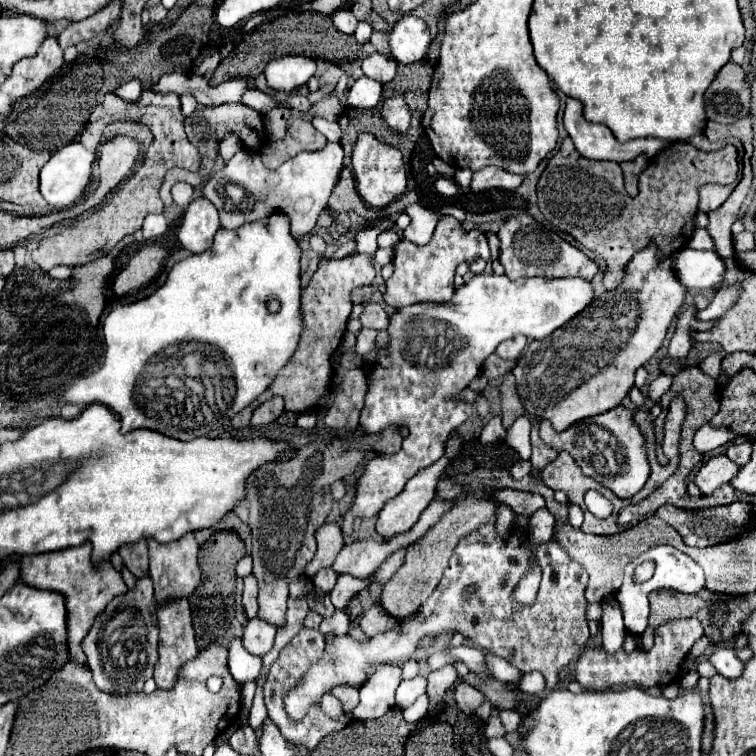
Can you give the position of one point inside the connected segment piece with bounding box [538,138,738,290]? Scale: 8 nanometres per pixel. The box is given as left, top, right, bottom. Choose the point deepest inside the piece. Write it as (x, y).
(573, 193)

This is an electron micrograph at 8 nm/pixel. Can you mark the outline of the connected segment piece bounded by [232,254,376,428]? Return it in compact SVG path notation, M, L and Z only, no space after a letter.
M352 254L352 256L340 258L340 260L322 258L318 262L318 270L314 272L308 288L302 294L300 312L302 312L302 320L304 320L304 328L302 328L304 332L300 336L298 348L294 350L288 364L276 374L270 388L266 392L262 392L258 400L248 404L244 410L240 410L232 418L234 428L246 428L250 424L250 416L252 416L254 408L272 396L282 396L286 402L286 410L294 410L294 412L306 412L308 408L318 404L318 400L328 392L330 372L332 372L330 358L332 358L334 350L338 348L338 344L342 342L346 322L352 312L350 292L358 286L372 284L374 276L376 276L376 270L372 266L372 258L366 254Z

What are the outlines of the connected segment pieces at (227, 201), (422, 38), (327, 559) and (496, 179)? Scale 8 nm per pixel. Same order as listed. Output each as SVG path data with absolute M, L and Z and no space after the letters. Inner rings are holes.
M328 142L322 150L300 152L300 156L294 156L280 168L270 170L262 164L258 154L240 150L228 164L212 174L202 192L204 198L208 198L220 212L220 222L226 230L236 230L242 224L264 220L272 212L282 212L290 218L292 236L300 240L302 236L312 232L318 214L326 208L330 192L340 178L342 158L342 146L338 142Z
M406 14L390 32L390 54L400 64L418 62L430 46L430 32L422 18Z
M322 524L316 530L316 542L318 542L318 550L316 550L314 562L304 572L304 576L310 578L310 580L316 576L318 570L328 568L328 566L334 564L336 554L344 546L344 540L342 540L342 534L340 534L340 526L338 524Z
M488 166L488 168L474 172L470 188L472 188L472 192L484 192L490 188L512 190L512 188L518 188L520 184L522 184L520 176L506 172L506 170L500 170L500 168L494 168L494 166Z

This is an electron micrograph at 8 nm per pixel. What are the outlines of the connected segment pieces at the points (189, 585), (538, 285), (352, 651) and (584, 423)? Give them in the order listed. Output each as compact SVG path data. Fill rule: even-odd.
M186 534L184 538L160 544L156 540L148 540L150 552L150 578L154 582L154 598L158 604L166 604L170 600L188 598L200 584L200 568L198 568L198 542L194 534Z
M480 274L480 276L474 276L474 278L470 278L468 282L464 282L460 288L456 288L456 292L454 292L454 296L452 296L450 302L444 302L444 304L428 304L428 302L424 302L424 304L412 304L412 306L400 308L396 314L392 314L392 316L390 316L390 354L388 354L386 350L380 350L380 354L378 354L378 364L374 366L372 374L370 374L368 380L366 380L366 382L368 382L368 394L366 394L364 410L362 410L362 414L360 414L360 426L362 426L364 432L380 432L380 430L384 430L388 424L400 424L400 426L406 426L410 432L408 432L408 436L406 436L406 448L402 448L400 452L396 452L396 454L392 454L392 456L378 456L378 458L374 458L374 460L368 460L366 470L364 470L360 482L358 482L358 488L356 488L354 506L352 506L344 516L341 528L343 534L352 534L353 520L356 516L360 516L360 518L372 518L372 516L376 516L376 514L380 512L380 508L382 508L392 496L396 496L396 494L402 492L404 484L406 484L418 470L422 470L422 468L434 464L438 458L444 456L446 440L448 440L450 434L472 414L472 404L458 402L456 396L458 396L460 390L464 390L464 388L468 386L470 380L474 380L474 378L480 374L480 368L482 368L484 360L496 350L496 346L498 346L502 340L508 340L508 338L518 336L518 334L524 334L524 336L530 338L530 340L546 338L546 336L550 336L554 330L558 330L562 324L566 324L568 320L572 320L578 312L582 312L582 310L594 300L594 296L596 296L596 294L594 294L592 282L588 282L588 280L584 280L584 278L552 278L552 280L544 280L544 278L520 278L520 280L512 282L508 276L496 276L496 274L490 274L490 276L488 276L488 274Z
M486 522L486 524L480 524L480 528L476 528L474 532L466 534L460 538L458 546L454 548L450 560L448 560L448 568L444 570L444 576L440 580L440 584L436 586L436 590L430 594L430 598L420 606L420 610L416 612L414 618L410 620L404 620L400 622L396 628L384 632L384 634L378 634L378 636L372 636L364 642L344 634L344 636L336 636L334 640L330 640L326 644L326 650L324 650L324 656L314 662L306 674L302 676L302 680L290 688L284 696L284 710L288 714L290 720L298 722L306 716L306 712L312 708L312 706L320 706L322 702L322 696L328 694L332 688L336 686L342 686L342 684L348 684L352 688L360 688L366 680L366 676L380 664L396 664L396 666L402 666L404 662L408 662L414 652L418 650L418 642L426 636L454 636L456 632L460 632L468 642L472 642L474 646L480 646L488 652L492 652L494 656L500 656L504 660L508 660L510 664L514 664L516 668L520 668L522 672L534 672L538 670L544 680L546 680L546 690L554 690L560 680L558 680L558 670L562 666L568 666L572 662L576 662L580 650L588 644L588 620L584 616L586 612L586 598L584 598L584 590L586 590L586 584L588 584L588 574L586 570L576 562L572 560L566 550L554 540L550 538L548 542L540 544L538 548L534 548L530 544L530 538L528 538L528 532L524 532L522 528L514 528L508 530L504 536L498 534L496 530L496 522ZM532 562L536 562L542 570L542 582L540 582L540 590L538 590L538 596L536 600L530 604L530 606L524 606L524 604L518 604L514 600L514 588L518 586L520 578L524 578L532 566ZM474 588L474 594L468 594L466 592Z
M616 406L600 416L580 420L578 432L556 434L550 446L558 452L568 452L586 476L610 488L618 498L632 498L644 488L650 476L650 464L646 458L646 438L638 430L632 412L624 406Z

